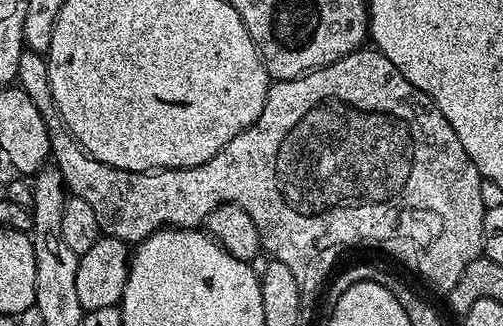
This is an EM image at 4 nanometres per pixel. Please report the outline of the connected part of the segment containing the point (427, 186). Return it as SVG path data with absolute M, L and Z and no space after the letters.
M373 47L360 48L355 53L349 53L339 61L332 62L331 65L322 65L318 69L302 74L301 77L293 77L287 81L274 81L270 90L266 92L264 111L256 119L256 123L237 133L220 152L212 155L212 159L208 159L208 163L200 163L196 167L187 169L155 169L149 173L124 171L116 167L108 167L108 163L100 163L100 159L86 152L81 143L70 134L68 127L58 114L58 108L52 99L52 83L48 83L46 59L41 53L23 51L19 57L16 85L24 91L24 95L28 95L28 99L32 99L36 111L40 111L44 119L44 127L48 127L50 157L53 166L60 171L67 190L73 196L85 199L90 204L92 212L96 215L96 223L100 223L102 232L107 237L115 237L127 243L141 243L153 233L157 233L159 229L198 229L205 222L207 215L216 207L239 205L244 207L244 211L248 211L252 223L256 223L256 231L260 231L263 250L267 254L270 252L269 256L273 260L284 263L284 267L292 271L296 283L304 291L320 288L322 280L329 275L330 268L337 263L342 249L350 249L353 245L374 245L377 241L386 241L387 247L394 249L394 257L400 264L407 265L412 272L419 273L432 288L442 289L442 291L449 291L452 287L456 287L456 279L464 275L464 267L468 267L468 263L472 263L477 257L483 256L482 228L487 210L484 207L484 199L480 199L480 183L484 179L482 174L479 173L476 163L468 159L468 151L464 151L464 143L456 139L456 131L452 131L452 123L444 119L444 115L436 107L433 99L424 95L416 87L412 87L408 79L400 75L397 67Z

